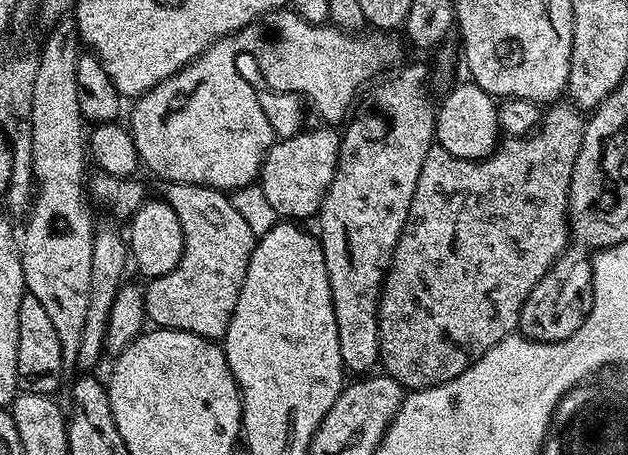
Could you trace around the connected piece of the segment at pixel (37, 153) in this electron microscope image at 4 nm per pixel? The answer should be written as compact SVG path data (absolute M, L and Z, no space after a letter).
M61 18L47 29L48 37L44 40L44 49L38 52L36 62L36 73L34 74L34 94L32 95L32 174L34 177L34 199L30 205L30 211L27 213L28 225L25 226L24 232L19 237L20 257L22 258L22 274L24 275L24 287L27 295L38 298L42 302L42 307L50 318L55 332L58 333L58 342L62 342L65 361L72 362L76 359L78 342L82 339L82 325L86 323L86 306L90 302L90 274L92 273L92 247L94 246L94 223L92 224L92 212L88 209L90 205L90 196L86 191L86 176L84 180L84 160L86 164L86 121L82 110L78 106L78 58L82 51L82 41L80 31L76 29L75 19Z

